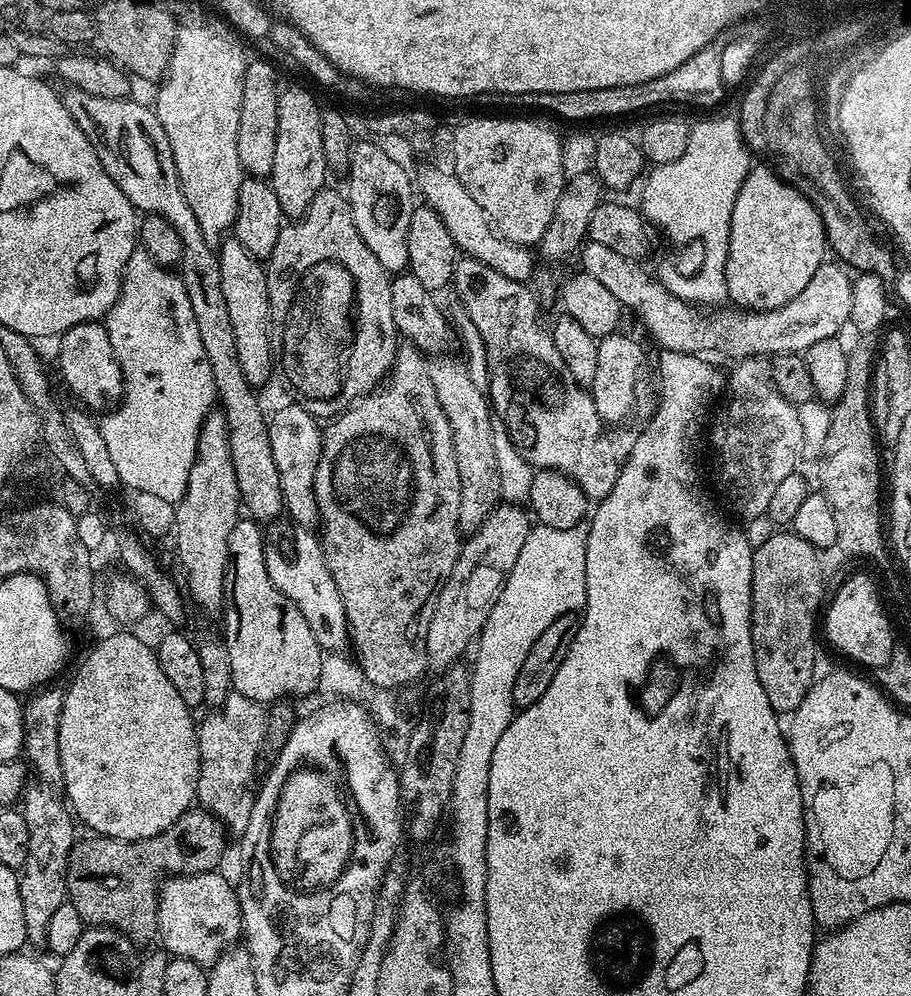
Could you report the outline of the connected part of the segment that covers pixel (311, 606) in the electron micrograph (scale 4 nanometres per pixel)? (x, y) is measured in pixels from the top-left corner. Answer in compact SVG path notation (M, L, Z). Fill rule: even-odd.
M297 527L292 536L292 556L287 556L278 545L265 543L266 574L298 610L302 610L302 618L306 618L306 626L318 638L318 646L325 653L335 653L349 643L348 619L346 606L342 606L342 594L338 594L338 586L334 586L334 578L330 574L330 566L324 557L324 545L315 531Z

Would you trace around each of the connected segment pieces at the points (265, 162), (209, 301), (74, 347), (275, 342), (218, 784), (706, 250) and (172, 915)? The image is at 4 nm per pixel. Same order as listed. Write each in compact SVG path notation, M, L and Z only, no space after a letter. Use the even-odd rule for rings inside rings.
M268 58L249 59L246 66L246 74L242 82L242 118L238 122L238 158L240 165L244 167L245 173L252 178L268 178L272 175L274 166L274 146L278 134L278 98L281 89L276 88L276 68L271 59Z
M64 86L59 89L60 100L66 110L78 122L82 134L94 146L94 154L98 162L114 178L118 190L126 194L133 208L140 214L151 214L166 218L174 230L178 230L178 238L182 242L182 254L178 265L178 275L182 286L186 286L186 294L190 294L190 307L194 309L194 318L198 321L198 334L202 338L202 350L206 350L206 358L210 362L210 374L214 374L214 386L218 397L219 407L228 423L228 445L230 458L234 462L235 480L238 482L240 496L247 513L258 522L274 519L283 513L283 496L281 494L281 479L278 478L278 466L274 466L274 454L270 450L270 434L266 411L260 405L257 393L251 384L246 382L246 374L242 374L242 365L238 362L238 346L234 342L234 325L230 322L230 314L226 307L226 297L222 294L222 270L217 249L206 242L202 234L202 226L198 226L198 218L194 218L194 210L190 210L190 202L182 194L182 186L178 178L178 170L174 162L174 154L170 150L170 138L166 138L166 130L162 130L162 122L158 122L155 111L144 104L139 104L133 98L102 98L90 94L81 88Z
M100 322L79 324L59 337L60 376L64 384L77 396L85 409L104 408L111 410L124 394L122 370L114 358L114 346L110 346L107 327Z
M343 191L319 192L295 222L283 225L278 243L266 261L268 319L272 350L278 372L296 391L295 399L314 417L335 418L351 408L361 396L383 385L396 361L398 329L390 310L390 274L370 254L354 226L347 195Z
M233 690L228 693L220 708L207 714L209 716L204 721L201 719L198 724L200 777L196 800L199 807L211 812L229 833L242 834L250 822L256 801L257 789L251 788L251 784L255 785L258 780L256 759L267 726L266 708L257 700L246 698Z
M735 115L700 120L690 127L690 138L686 142L682 158L674 158L674 162L655 165L644 184L644 189L640 192L638 208L645 221L653 229L661 228L665 238L680 247L669 260L661 262L660 272L658 271L659 282L666 286L666 290L670 290L670 294L687 300L690 304L720 306L728 300L724 273L728 257L728 234L725 230L730 226L730 214L736 191L748 175L750 167L748 156L750 157L750 149L740 133L740 121Z
M219 871L199 872L193 876L173 876L161 883L156 909L160 927L158 940L169 957L181 956L190 958L190 962L211 966L215 964L221 954L228 951L241 939L240 897L233 881L231 884L226 877L220 875Z

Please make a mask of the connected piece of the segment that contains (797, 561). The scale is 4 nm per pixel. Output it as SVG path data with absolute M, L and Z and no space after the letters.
M791 530L773 531L762 546L752 553L752 645L758 682L770 698L770 706L777 714L791 714L802 706L802 698L817 679L816 672L816 611L824 596L824 576L820 573L818 549L806 538Z

